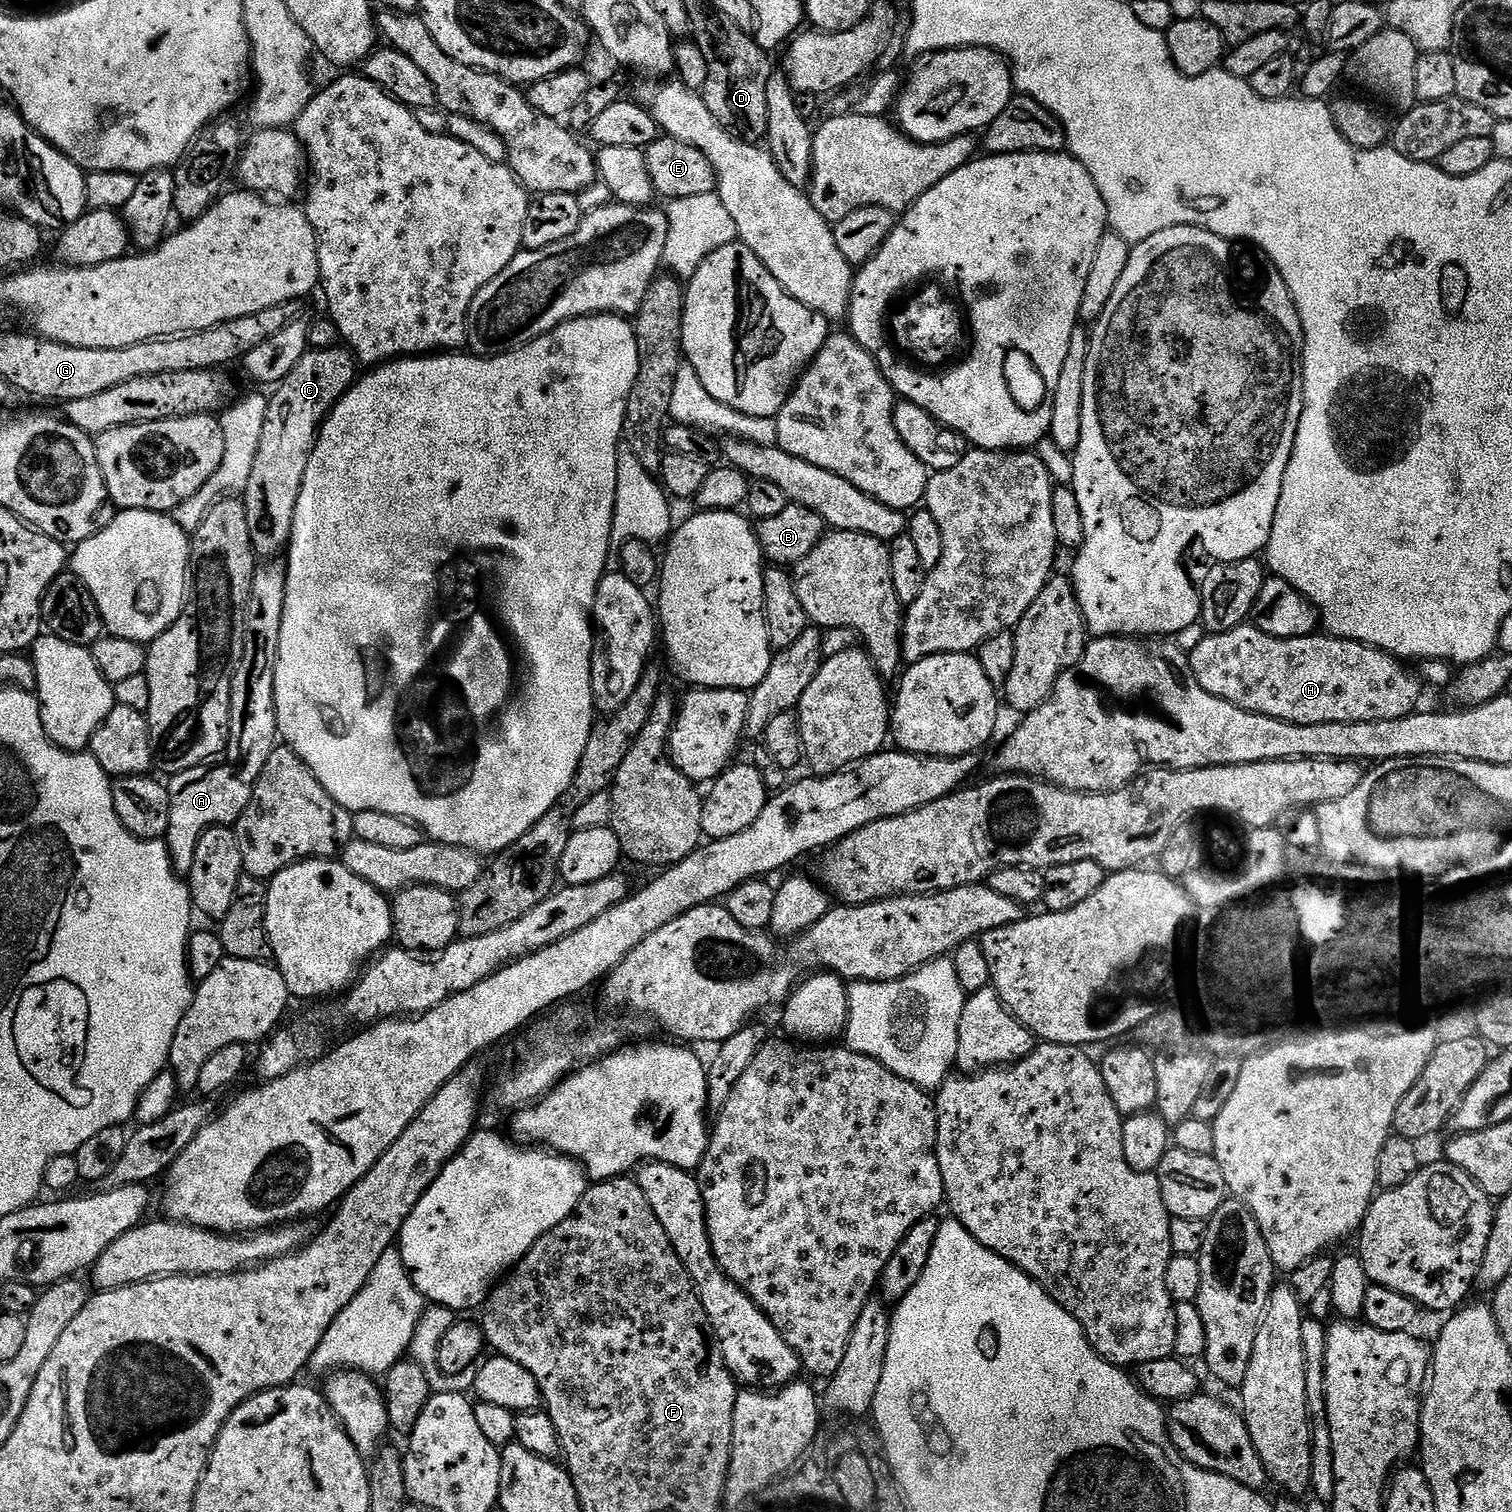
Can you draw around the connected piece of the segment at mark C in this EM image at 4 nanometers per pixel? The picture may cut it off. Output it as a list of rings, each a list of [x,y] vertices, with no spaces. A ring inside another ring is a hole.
[[[347,347],[314,348],[305,351],[304,356],[298,358],[298,366],[294,366],[294,370],[290,370],[290,374],[286,374],[286,378],[282,378],[282,382],[271,389],[266,406],[266,423],[262,425],[262,438],[258,442],[258,455],[254,457],[250,482],[246,482],[242,493],[246,526],[250,528],[250,542],[257,557],[272,558],[279,553],[276,551],[287,549],[288,542],[292,539],[294,510],[298,506],[298,494],[302,490],[302,478],[306,474],[306,462],[310,462],[310,454],[316,445],[316,435],[320,433],[320,425],[333,406],[356,383],[356,368],[358,369],[358,361]]]

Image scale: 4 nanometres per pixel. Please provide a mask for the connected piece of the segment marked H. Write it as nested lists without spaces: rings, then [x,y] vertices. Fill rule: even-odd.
[[[1248,622],[1238,625],[1237,628],[1226,630],[1225,632],[1205,634],[1202,642],[1198,642],[1198,646],[1194,646],[1194,650],[1188,653],[1188,665],[1190,666],[1190,670],[1194,670],[1194,678],[1198,678],[1198,686],[1202,686],[1202,690],[1206,690],[1215,696],[1221,696],[1226,702],[1230,702],[1234,706],[1238,706],[1247,712],[1257,712],[1259,716],[1269,716],[1275,720],[1290,722],[1291,724],[1374,722],[1375,720],[1393,720],[1394,718],[1410,716],[1413,712],[1417,711],[1419,704],[1416,703],[1420,700],[1420,688],[1422,689],[1421,677],[1417,673],[1415,676],[1408,669],[1411,667],[1401,657],[1392,656],[1389,652],[1383,652],[1381,648],[1375,648],[1369,644],[1354,642],[1353,640],[1343,640],[1337,636],[1327,634],[1313,634],[1310,636],[1290,638],[1289,640],[1279,640],[1270,634],[1266,634],[1262,630],[1253,628],[1251,623]]]

